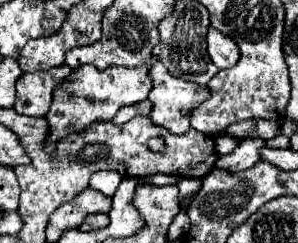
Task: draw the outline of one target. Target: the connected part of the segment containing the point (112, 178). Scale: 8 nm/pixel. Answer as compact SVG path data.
M101 170L101 172L95 172L89 180L89 188L101 192L103 196L107 198L113 198L117 186L121 184L123 176L119 172L113 172L113 170Z

